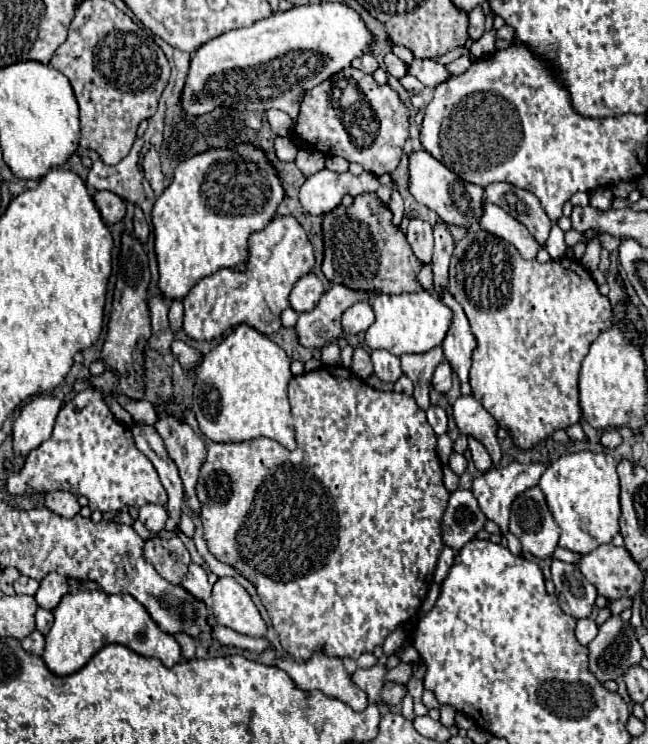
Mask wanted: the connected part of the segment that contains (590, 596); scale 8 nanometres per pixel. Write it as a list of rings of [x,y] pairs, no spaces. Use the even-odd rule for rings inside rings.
[[[553,558],[551,580],[555,584],[559,606],[565,614],[571,612],[575,618],[587,618],[591,614],[597,590],[583,578],[581,572],[575,570],[575,564]]]

